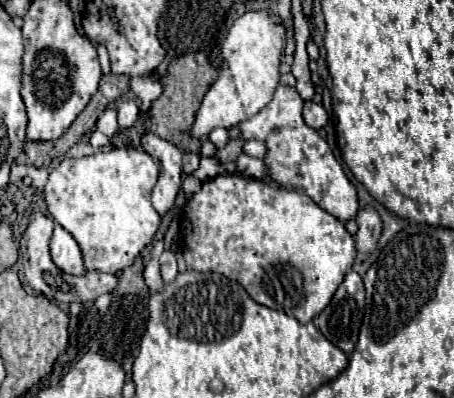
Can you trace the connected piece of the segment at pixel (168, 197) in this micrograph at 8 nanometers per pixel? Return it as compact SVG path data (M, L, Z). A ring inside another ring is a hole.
M146 132L142 136L142 148L144 152L148 152L150 156L154 156L154 160L160 166L160 174L158 174L158 182L152 190L152 204L158 210L160 216L164 216L170 206L174 204L178 192L180 192L180 184L182 184L182 152L168 140L158 138L152 132Z

